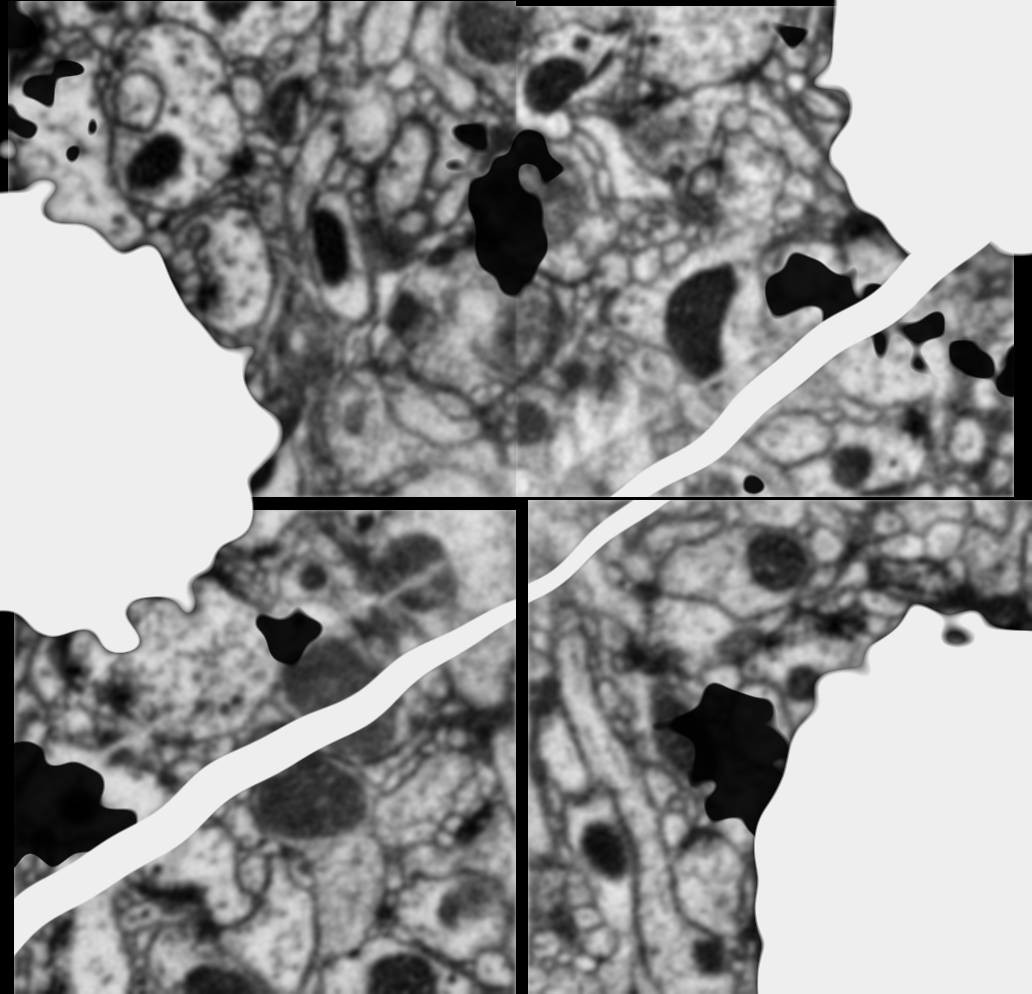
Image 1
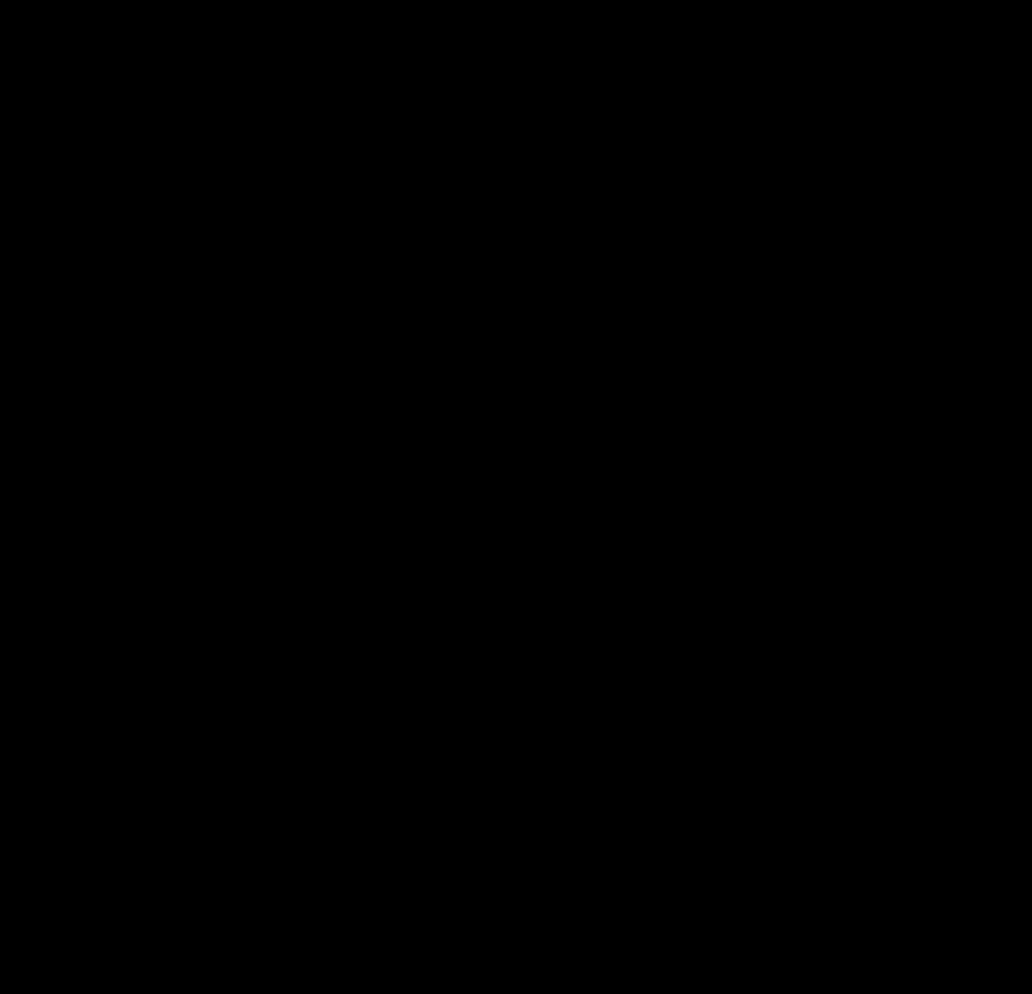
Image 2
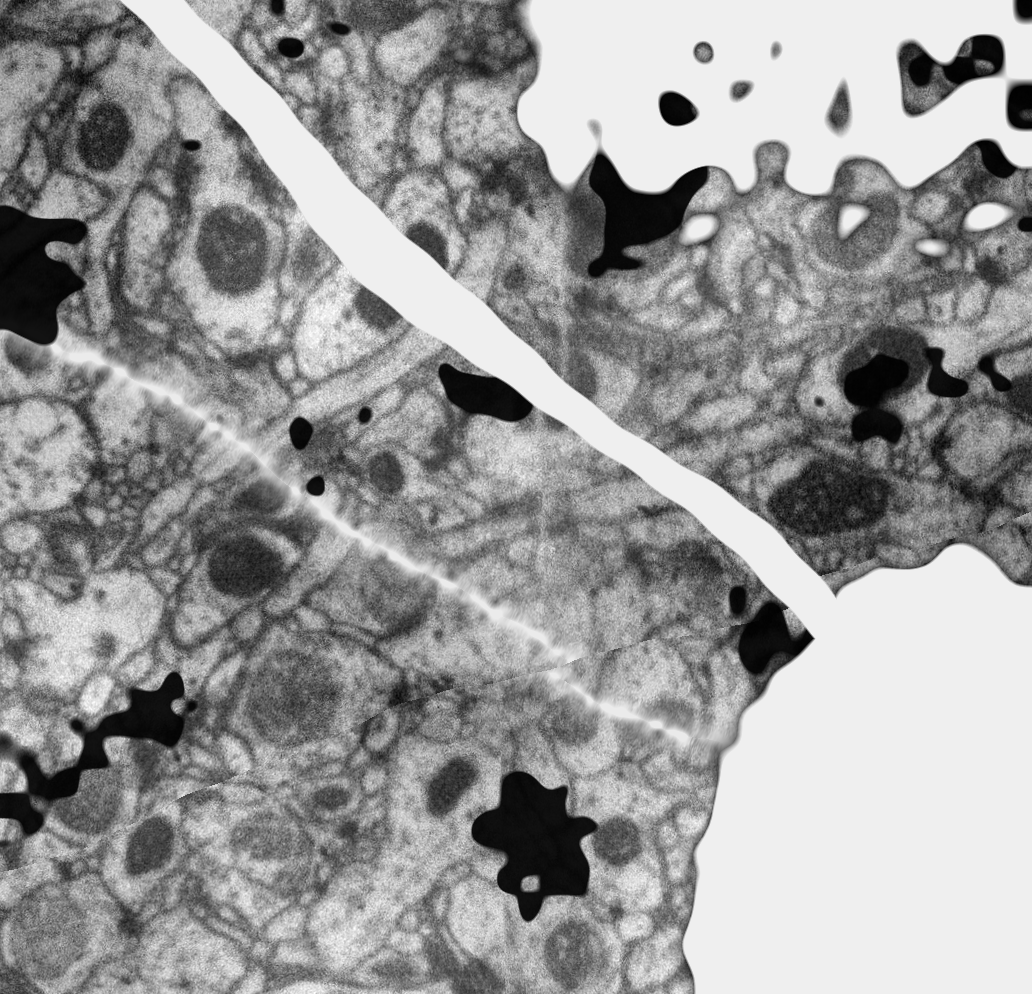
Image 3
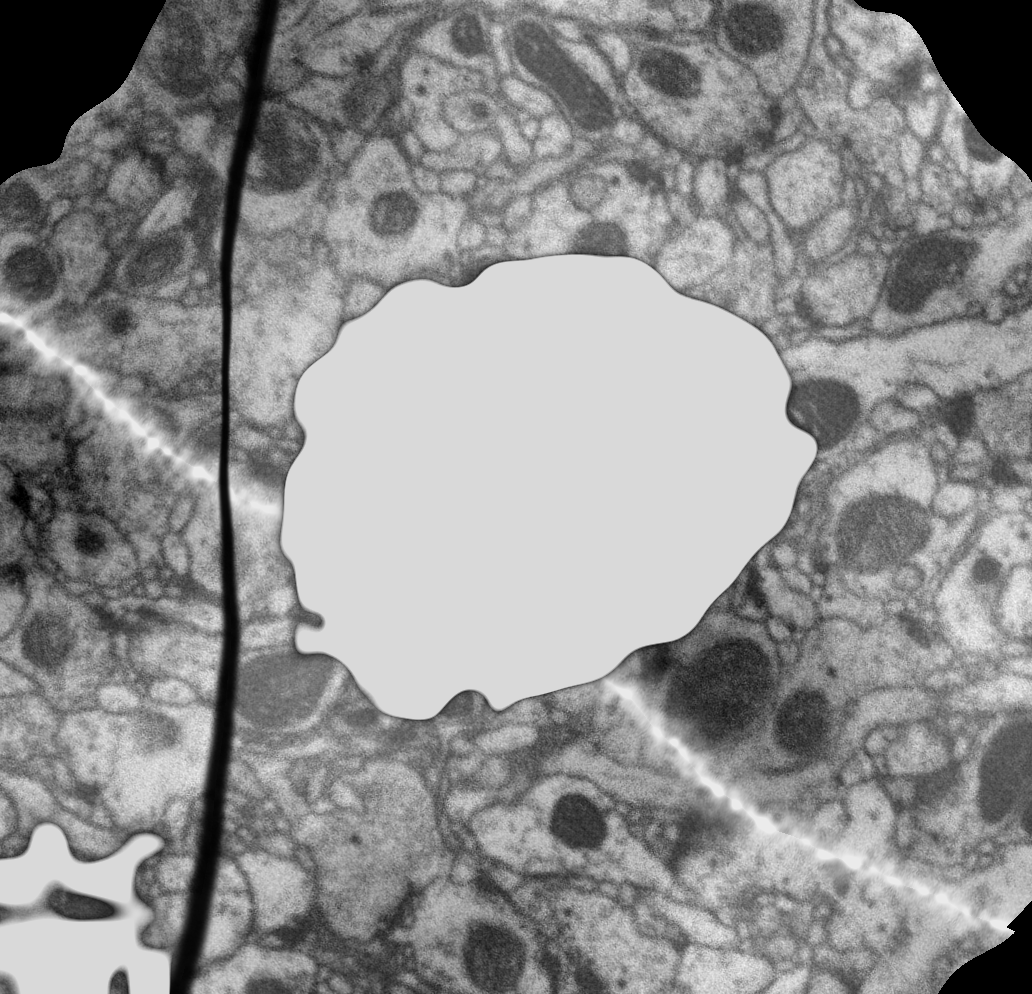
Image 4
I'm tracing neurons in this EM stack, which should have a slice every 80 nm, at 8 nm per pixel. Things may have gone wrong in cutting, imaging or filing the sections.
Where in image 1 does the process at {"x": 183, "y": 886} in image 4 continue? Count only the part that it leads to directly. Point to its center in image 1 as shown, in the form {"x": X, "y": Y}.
{"x": 247, "y": 90}

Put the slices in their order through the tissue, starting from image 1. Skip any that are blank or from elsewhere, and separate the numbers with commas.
1, 3, 4

